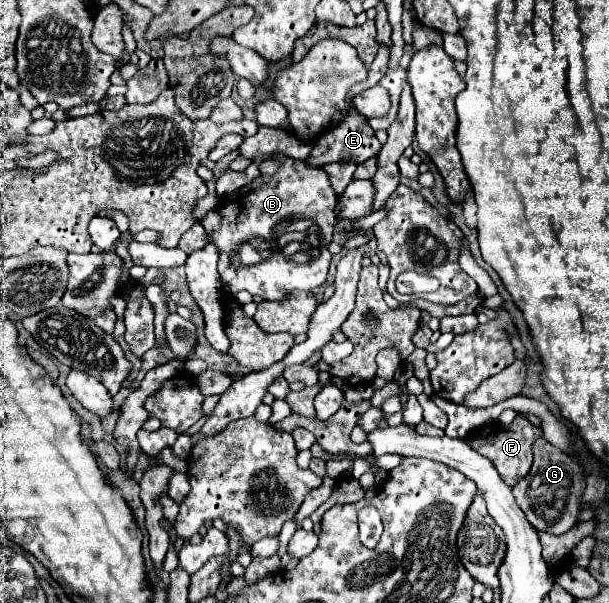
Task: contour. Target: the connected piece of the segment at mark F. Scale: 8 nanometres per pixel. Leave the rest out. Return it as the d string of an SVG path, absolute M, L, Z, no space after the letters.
M516 415L516 419L510 425L500 425L498 421L488 423L480 429L476 429L474 433L470 433L464 441L478 453L482 453L486 459L490 459L494 463L494 467L498 469L502 481L510 487L514 487L522 477L528 475L530 465L532 465L532 443L536 437L540 437L540 429L534 427L528 419L524 419L522 415Z

